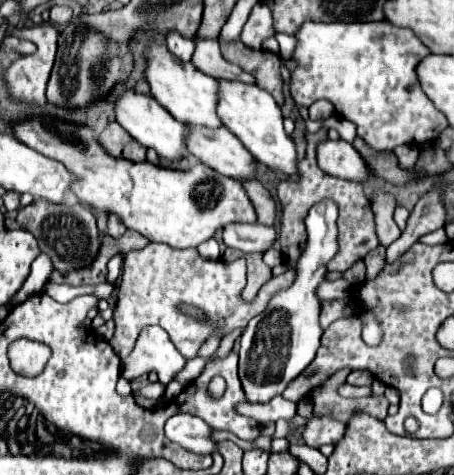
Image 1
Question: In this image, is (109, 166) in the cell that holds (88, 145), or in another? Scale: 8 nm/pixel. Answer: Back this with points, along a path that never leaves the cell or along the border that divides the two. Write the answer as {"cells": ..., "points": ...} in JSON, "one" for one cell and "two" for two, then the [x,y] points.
{"cells":"one","points":[[100,155]]}

